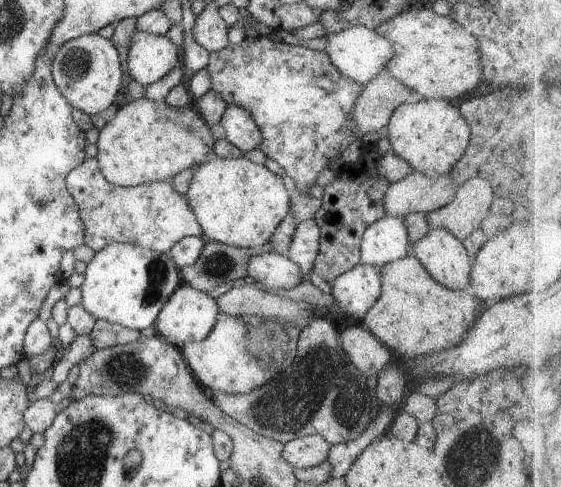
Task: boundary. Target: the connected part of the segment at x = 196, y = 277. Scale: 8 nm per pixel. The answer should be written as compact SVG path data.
M210 240L193 265L179 270L180 276L183 283L209 294L222 283L232 281L236 284L244 279L248 275L248 259L267 252L273 252L271 242L248 250Z

